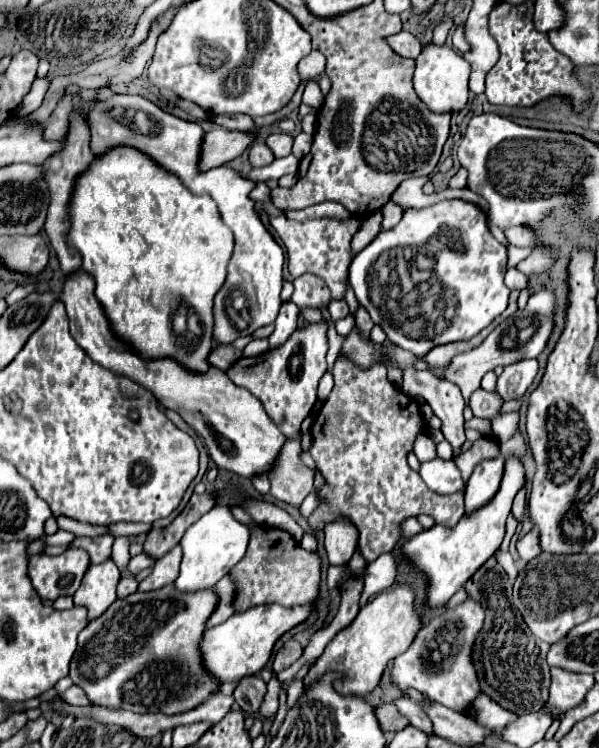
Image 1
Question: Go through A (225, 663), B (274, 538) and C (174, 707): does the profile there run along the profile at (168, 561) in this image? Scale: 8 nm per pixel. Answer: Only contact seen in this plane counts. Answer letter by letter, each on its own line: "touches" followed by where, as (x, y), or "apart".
A: apart
B: apart
C: touches (156, 589)

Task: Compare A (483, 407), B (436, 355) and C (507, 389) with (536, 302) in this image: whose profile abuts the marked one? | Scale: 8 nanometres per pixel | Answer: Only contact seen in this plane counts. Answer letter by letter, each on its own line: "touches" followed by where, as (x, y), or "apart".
A: touches (471, 394)
B: touches (463, 352)
C: touches (520, 361)

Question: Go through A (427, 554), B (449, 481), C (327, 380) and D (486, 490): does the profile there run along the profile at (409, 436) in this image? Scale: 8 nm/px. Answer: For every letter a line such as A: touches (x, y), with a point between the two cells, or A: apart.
A: touches (451, 525)
B: touches (435, 491)
C: touches (331, 388)
D: touches (464, 500)

